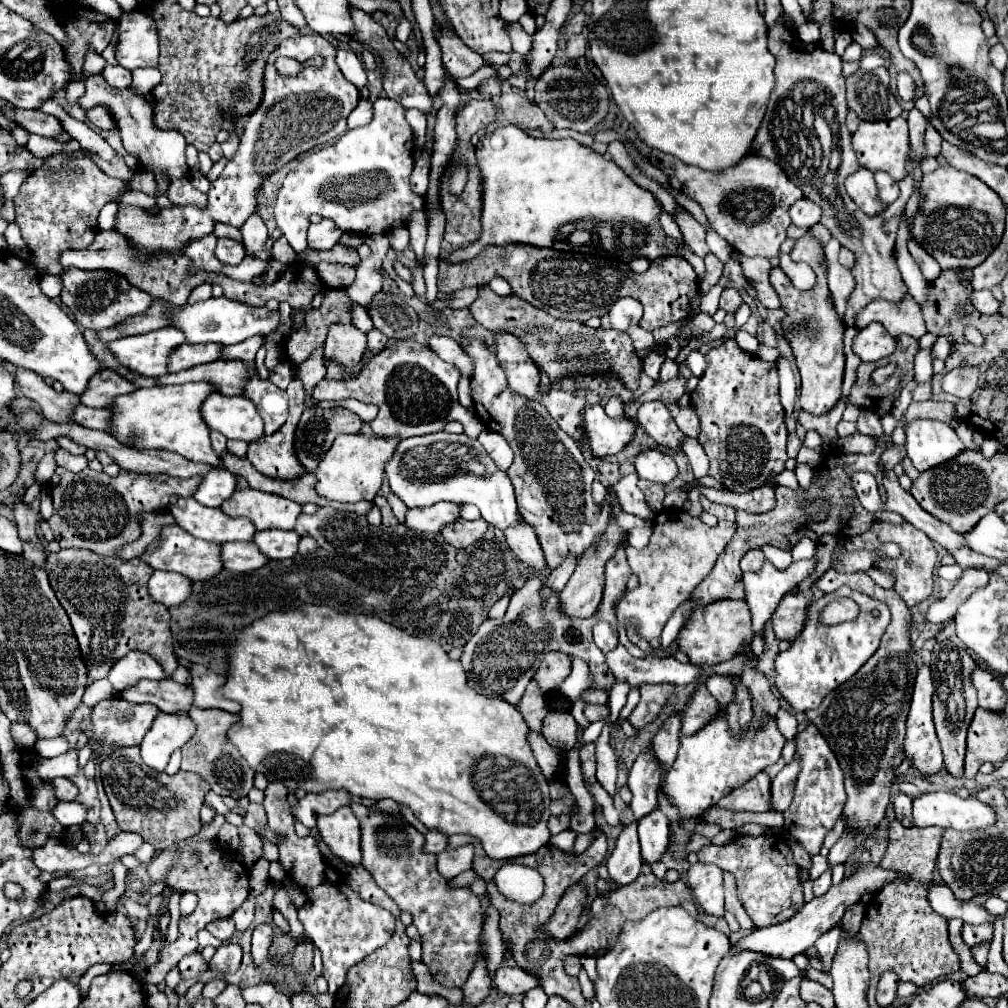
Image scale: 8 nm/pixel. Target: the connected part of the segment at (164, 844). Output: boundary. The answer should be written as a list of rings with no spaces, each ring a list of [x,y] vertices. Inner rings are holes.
[[[140,747],[116,749],[108,761],[100,763],[100,777],[106,797],[122,831],[140,833],[156,851],[164,851],[176,841],[200,831],[200,809],[210,785],[196,773],[178,771],[174,777],[148,769],[140,757]]]

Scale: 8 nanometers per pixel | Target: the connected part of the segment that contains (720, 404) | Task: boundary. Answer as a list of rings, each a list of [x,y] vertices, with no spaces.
[[[734,339],[724,341],[720,347],[714,347],[708,355],[708,369],[702,375],[698,389],[692,393],[692,407],[700,417],[700,445],[704,447],[710,459],[708,475],[722,483],[734,493],[746,493],[768,483],[768,479],[780,475],[786,463],[786,425],[784,425],[784,407],[778,397],[778,369],[774,363],[766,363],[756,355],[742,351]]]

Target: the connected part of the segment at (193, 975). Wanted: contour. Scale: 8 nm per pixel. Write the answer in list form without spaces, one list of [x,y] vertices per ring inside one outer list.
[[[194,951],[194,953],[188,953],[188,955],[184,955],[182,959],[180,959],[180,963],[178,963],[178,969],[180,969],[180,975],[182,975],[182,979],[198,979],[198,975],[206,969],[208,965],[206,965],[206,961],[204,961],[204,957],[202,957],[202,953],[200,951]]]

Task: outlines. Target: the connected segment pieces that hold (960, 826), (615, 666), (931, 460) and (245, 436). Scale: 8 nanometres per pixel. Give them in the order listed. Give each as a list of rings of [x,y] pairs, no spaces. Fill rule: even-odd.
[[[924,793],[914,801],[914,823],[958,831],[986,829],[996,823],[996,811],[974,795],[962,799],[956,793]]]
[[[618,645],[606,655],[606,663],[616,679],[626,679],[632,687],[642,683],[676,683],[688,685],[702,679],[702,669],[692,663],[680,663],[674,657],[648,655],[644,659],[632,657],[624,645]]]
[[[922,419],[908,423],[906,449],[918,471],[928,471],[952,457],[958,457],[962,451],[968,451],[948,423]]]
[[[210,395],[202,405],[202,417],[210,429],[220,431],[228,439],[252,443],[264,437],[264,421],[248,397]]]

